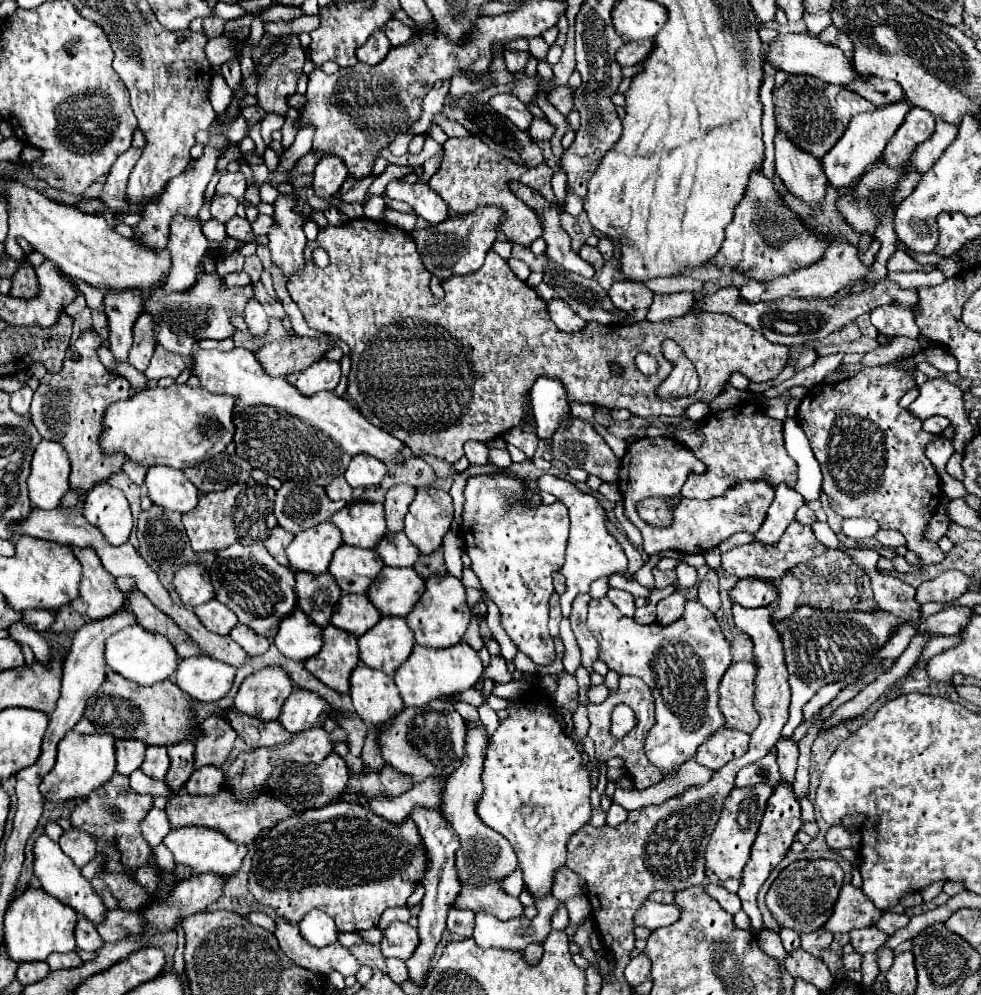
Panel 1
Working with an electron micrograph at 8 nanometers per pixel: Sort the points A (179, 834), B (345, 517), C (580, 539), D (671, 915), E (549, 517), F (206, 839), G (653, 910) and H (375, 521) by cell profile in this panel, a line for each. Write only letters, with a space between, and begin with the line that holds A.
A F
B H
C
D G
E

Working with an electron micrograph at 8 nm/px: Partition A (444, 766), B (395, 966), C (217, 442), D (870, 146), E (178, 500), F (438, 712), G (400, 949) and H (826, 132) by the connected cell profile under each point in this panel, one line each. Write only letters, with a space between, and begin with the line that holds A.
A F
B
C
D
E
G
H

